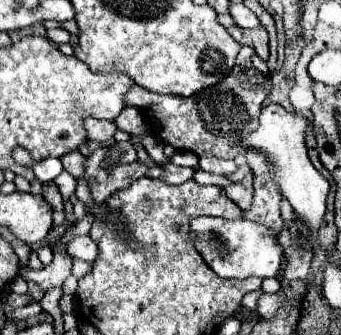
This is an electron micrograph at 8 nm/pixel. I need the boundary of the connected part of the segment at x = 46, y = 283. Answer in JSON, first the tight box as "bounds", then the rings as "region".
{"bounds":[20,247,72,291],"region":[[[52,247],[54,251],[54,261],[42,269],[30,269],[30,267],[22,267],[20,269],[20,277],[26,281],[34,281],[40,285],[42,291],[48,291],[52,287],[62,287],[62,283],[66,281],[66,277],[70,275],[72,269],[72,257],[66,253],[56,251],[56,247]]]}

